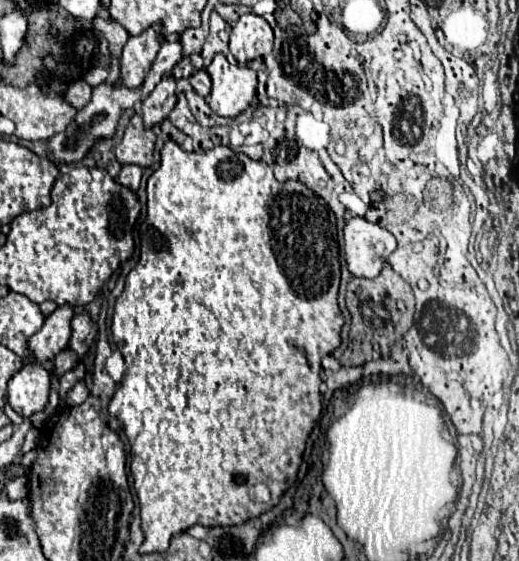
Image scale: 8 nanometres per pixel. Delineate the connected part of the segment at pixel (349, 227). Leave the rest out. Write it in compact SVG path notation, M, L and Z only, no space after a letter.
M361 217L347 221L343 237L349 271L363 279L375 279L387 263L387 257L397 249L397 241L387 229Z

